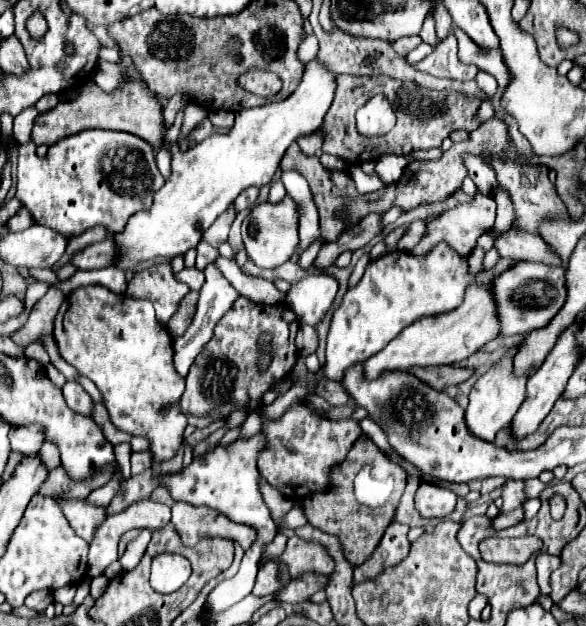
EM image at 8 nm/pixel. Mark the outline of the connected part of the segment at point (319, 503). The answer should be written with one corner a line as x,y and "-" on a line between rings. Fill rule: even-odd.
360,436
356,440
356,446
368,450
368,452
348,452
348,456
336,464
332,470
330,470
330,484
328,484
328,490
322,494
322,496
310,496
310,498
304,498
302,500
302,510
304,510
304,516
308,520
310,526
316,526
318,530
322,532
328,532
328,534
334,534
340,538
340,546
344,550
344,556
346,560
352,564
352,566
360,566
372,552
374,548
378,546
384,530
388,528
388,524
392,522
394,514
396,514
396,506
400,502
400,496
404,492
404,486
406,486
406,472
392,464
376,446
370,438
366,436
-
370,464
374,472
380,472
380,470
386,470
390,472
394,478
396,478
396,488
392,492
392,496
388,498
388,502
380,508
368,508
364,504
360,504
354,496
354,478
356,474
366,466

